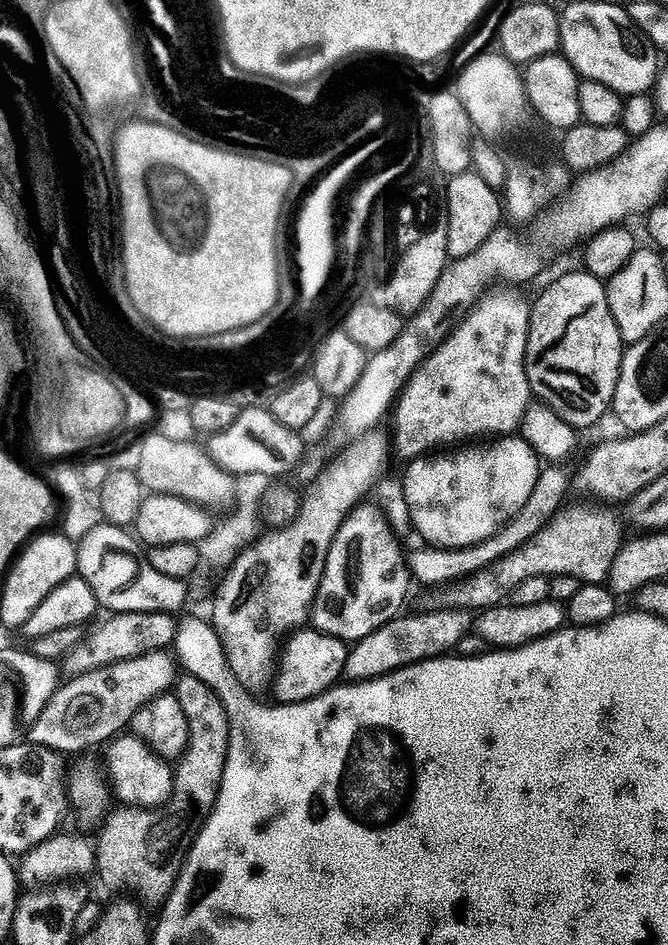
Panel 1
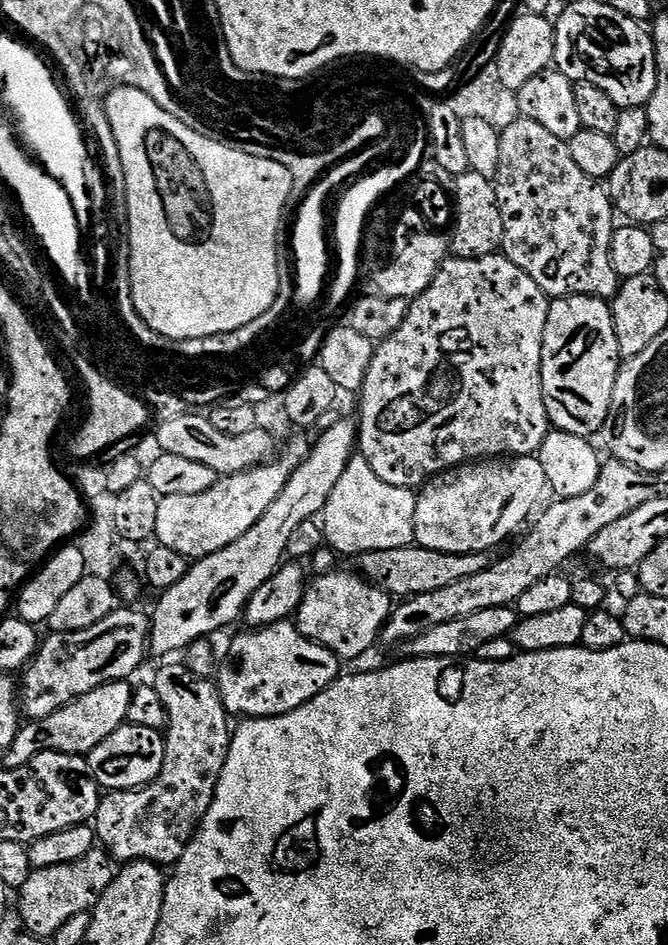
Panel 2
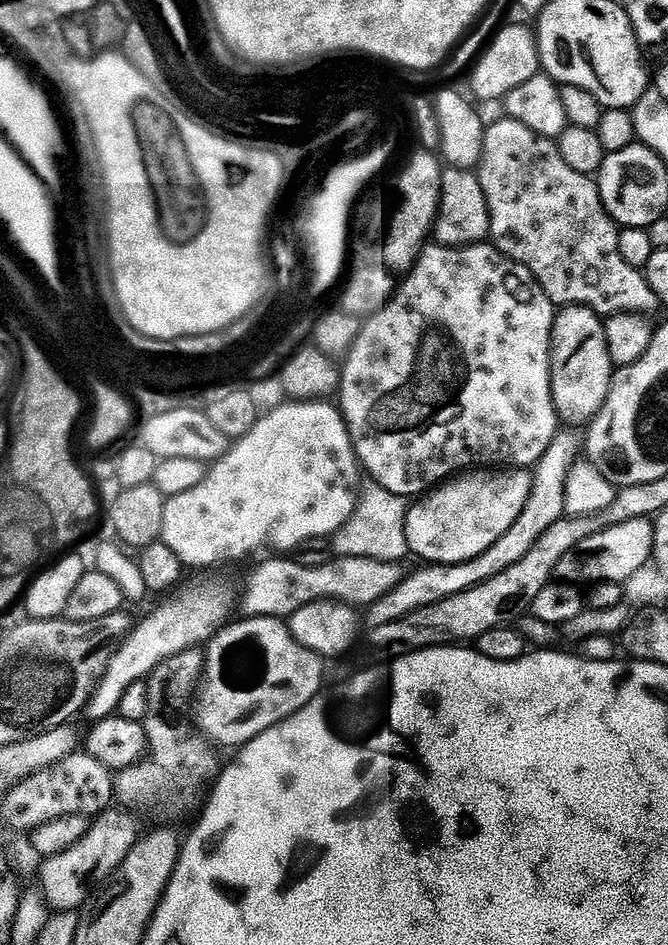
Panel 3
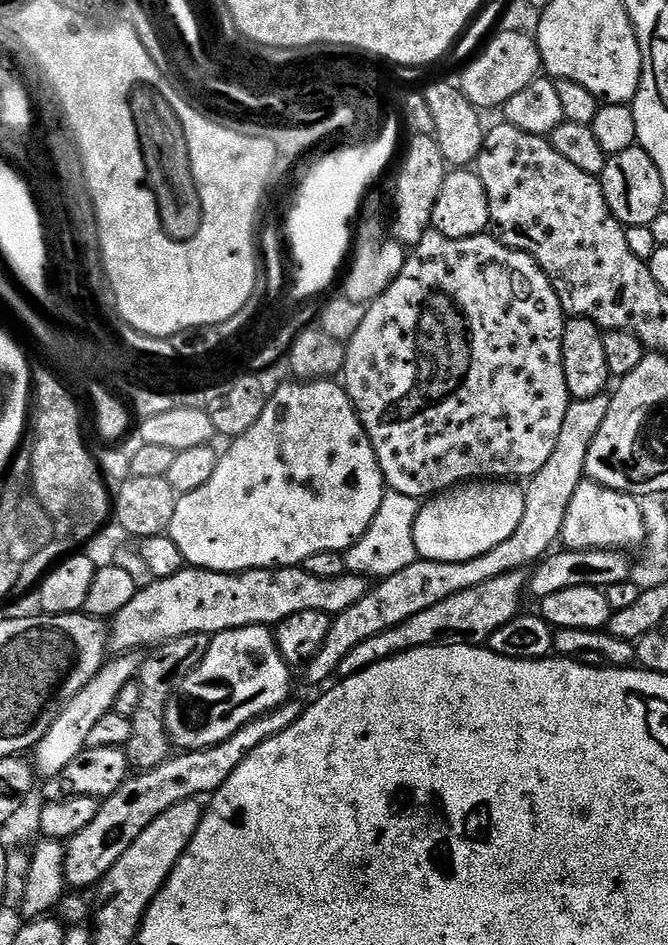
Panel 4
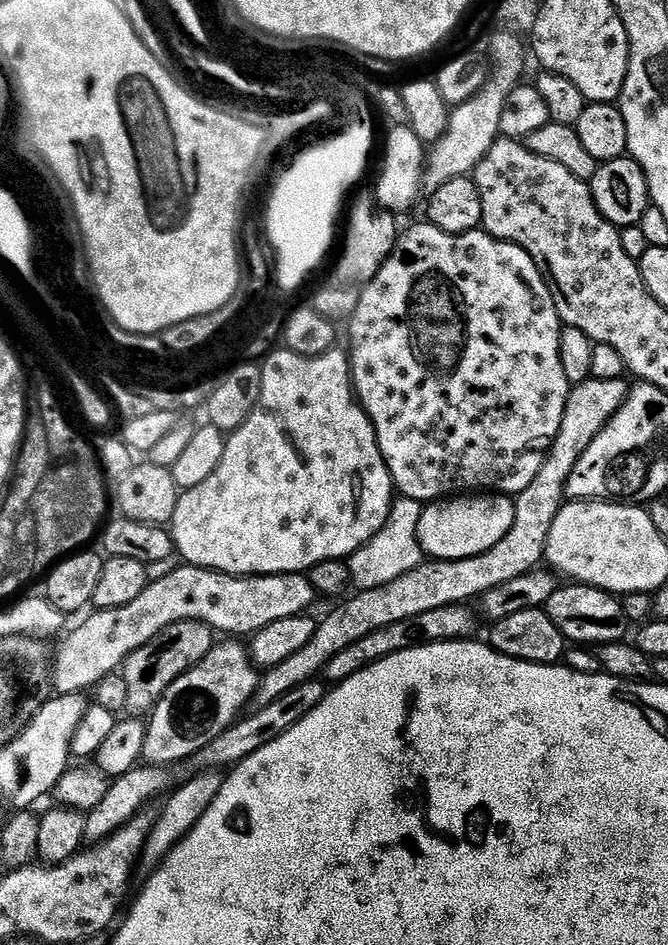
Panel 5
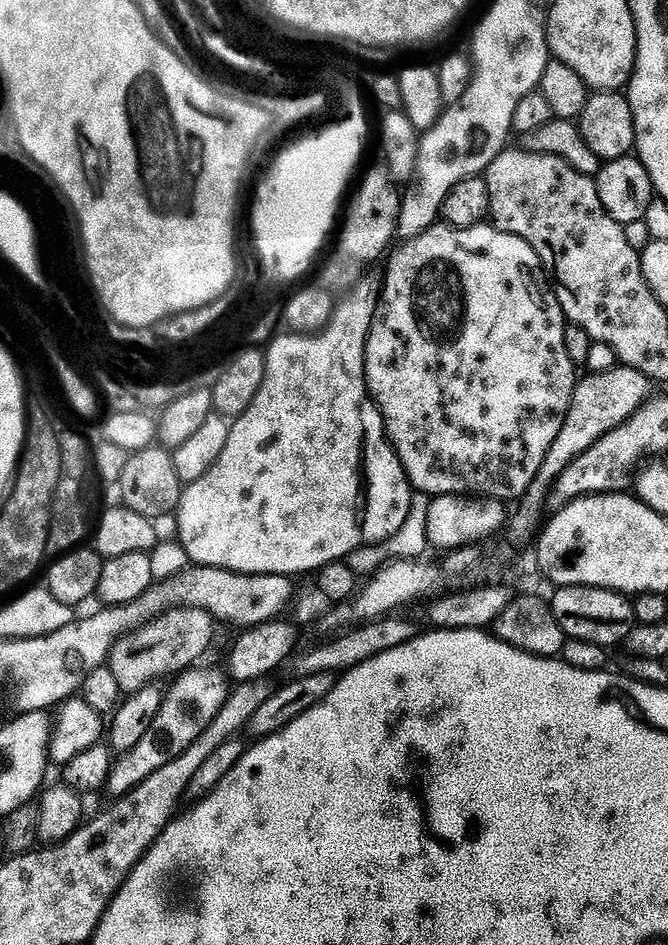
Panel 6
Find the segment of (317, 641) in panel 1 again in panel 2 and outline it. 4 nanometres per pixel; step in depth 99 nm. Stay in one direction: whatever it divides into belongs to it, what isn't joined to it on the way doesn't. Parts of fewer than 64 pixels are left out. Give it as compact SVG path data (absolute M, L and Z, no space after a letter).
M295 623L265 624L263 628L244 630L229 642L224 661L221 664L219 661L214 683L224 711L233 717L281 716L301 708L307 700L328 688L341 675L340 667L342 661L335 653L304 637Z

